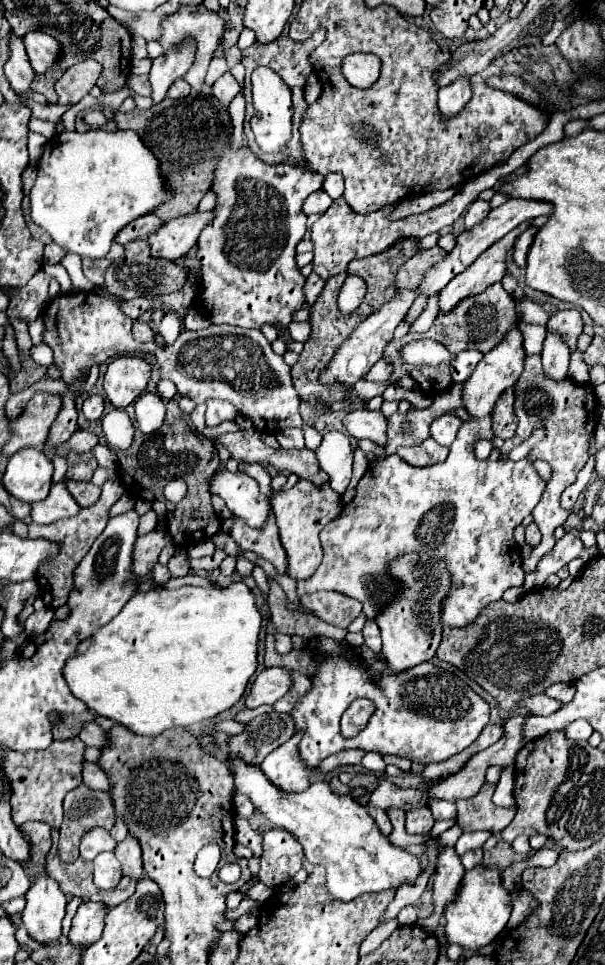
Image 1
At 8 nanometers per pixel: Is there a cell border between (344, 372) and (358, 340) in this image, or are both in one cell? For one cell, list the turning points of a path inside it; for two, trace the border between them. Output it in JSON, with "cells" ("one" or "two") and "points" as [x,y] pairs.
{"cells":"one","points":[[343,364]]}

